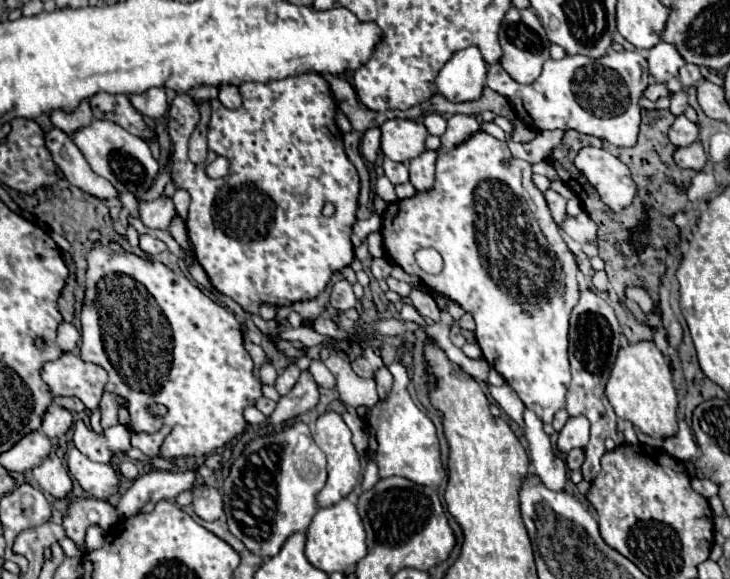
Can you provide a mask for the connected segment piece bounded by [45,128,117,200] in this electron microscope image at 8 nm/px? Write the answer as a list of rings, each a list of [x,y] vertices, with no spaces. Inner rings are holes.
[[[51,128],[49,132],[45,132],[45,144],[47,150],[51,152],[53,162],[59,166],[63,176],[73,186],[101,200],[117,198],[117,190],[113,188],[113,184],[91,172],[91,166],[81,156],[81,152],[75,150],[75,144],[70,136],[57,128]]]

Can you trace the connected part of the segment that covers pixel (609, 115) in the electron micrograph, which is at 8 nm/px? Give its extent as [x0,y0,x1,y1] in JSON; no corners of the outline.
[485,50,649,146]

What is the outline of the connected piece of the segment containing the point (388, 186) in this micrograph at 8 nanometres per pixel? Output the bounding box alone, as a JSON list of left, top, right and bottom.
[375,175,398,202]

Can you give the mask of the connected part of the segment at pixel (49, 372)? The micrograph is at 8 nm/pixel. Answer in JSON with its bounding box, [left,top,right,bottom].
[41,352,107,412]

